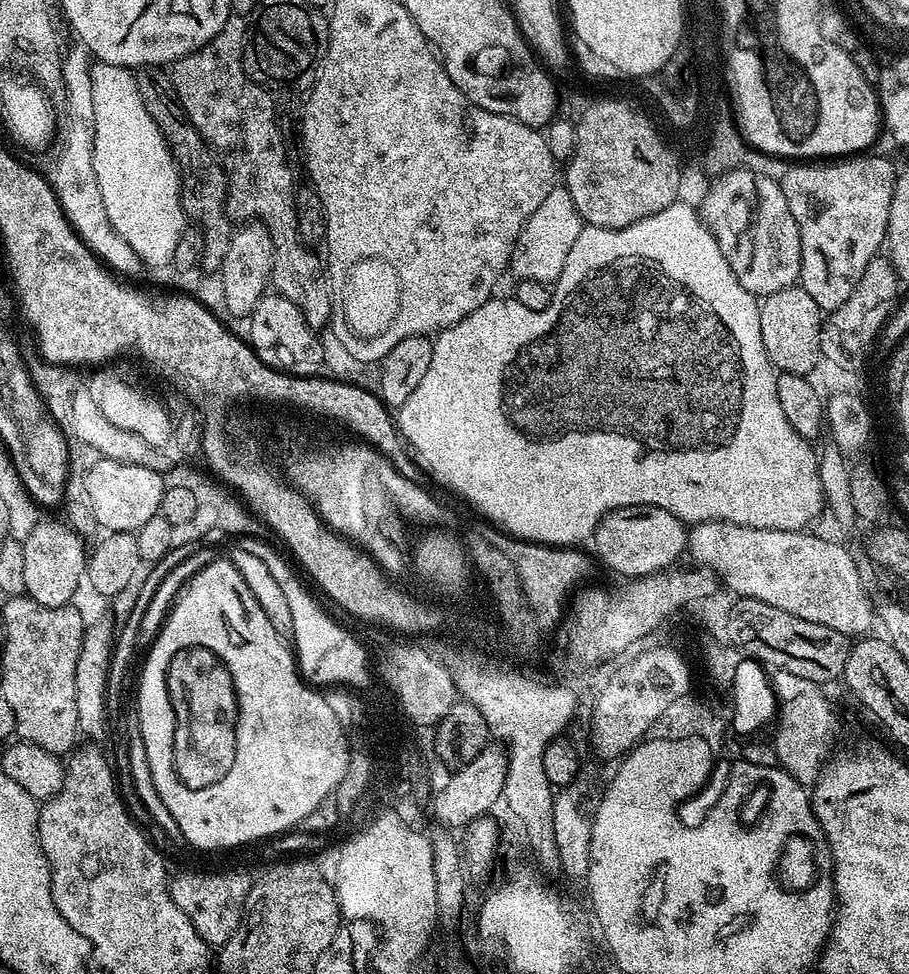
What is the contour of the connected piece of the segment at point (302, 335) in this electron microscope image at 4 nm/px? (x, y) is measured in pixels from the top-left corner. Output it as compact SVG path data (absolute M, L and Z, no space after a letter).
M265 294L250 313L247 321L246 339L262 362L282 372L291 372L294 376L315 376L324 364L324 348L320 345L317 329L311 328L302 316L302 310L294 306L284 296Z

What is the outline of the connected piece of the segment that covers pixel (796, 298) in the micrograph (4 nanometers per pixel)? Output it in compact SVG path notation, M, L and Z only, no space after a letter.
M799 286L774 290L774 294L763 297L759 301L760 317L758 326L762 330L762 346L768 355L768 361L772 364L777 373L789 372L799 376L808 376L816 368L816 363L821 363L820 355L820 326L822 323L822 313L818 302L806 294L806 290Z

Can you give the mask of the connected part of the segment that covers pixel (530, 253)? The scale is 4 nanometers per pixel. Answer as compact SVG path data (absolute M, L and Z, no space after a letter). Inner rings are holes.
M553 186L550 194L546 194L546 202L542 202L542 206L530 214L524 229L520 231L510 261L511 275L516 275L517 281L533 280L549 286L555 285L556 279L562 274L562 266L566 266L566 254L570 254L570 246L578 242L581 227L580 215L567 187Z

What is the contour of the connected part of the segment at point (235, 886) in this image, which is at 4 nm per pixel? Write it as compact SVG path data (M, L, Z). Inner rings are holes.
M203 870L184 872L173 879L170 891L174 902L190 918L202 939L209 946L227 945L244 919L244 907L248 901L248 880L244 876L207 876Z

